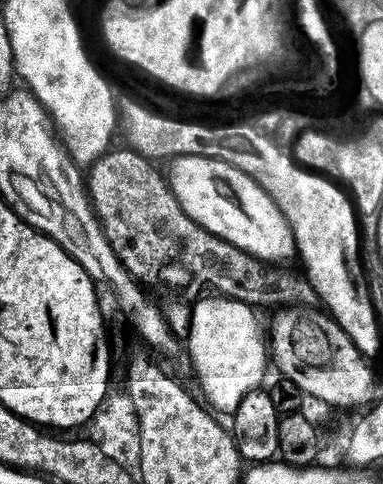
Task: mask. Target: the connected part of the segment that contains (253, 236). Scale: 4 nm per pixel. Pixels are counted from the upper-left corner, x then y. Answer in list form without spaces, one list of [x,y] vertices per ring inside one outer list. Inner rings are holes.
[[[200,156],[175,158],[169,166],[168,185],[180,208],[212,237],[263,264],[286,262],[295,257],[294,233],[290,231],[282,209],[242,170],[227,162]]]

